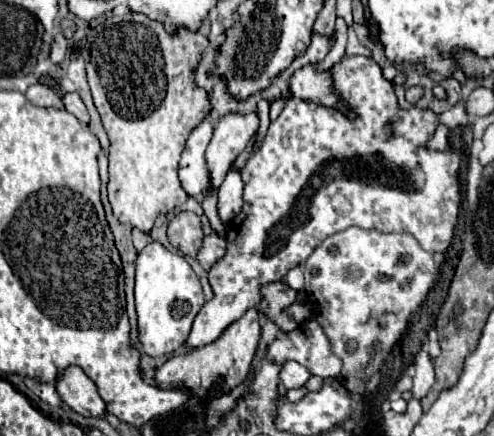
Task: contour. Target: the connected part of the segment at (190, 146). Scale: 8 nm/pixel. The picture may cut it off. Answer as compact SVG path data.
M205 117L205 121L191 131L185 151L179 161L179 181L187 195L197 197L207 189L207 167L203 161L203 153L207 149L207 141L213 133L213 119Z

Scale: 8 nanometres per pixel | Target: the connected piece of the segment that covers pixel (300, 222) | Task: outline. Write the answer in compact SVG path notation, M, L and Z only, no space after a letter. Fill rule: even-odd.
M343 57L343 61L331 67L331 77L333 83L341 83L341 97L355 117L349 119L347 111L291 97L281 115L271 121L261 149L255 151L241 169L245 183L243 207L227 225L227 255L209 271L215 297L205 303L195 317L191 333L183 343L185 349L213 343L233 321L259 303L259 285L281 281L289 269L303 265L325 237L351 225L381 233L409 233L429 253L445 253L451 245L461 201L457 179L461 161L455 151L439 153L425 147L439 125L437 115L419 107L403 111L397 105L391 81L383 79L381 67L371 57ZM357 157L363 157L365 165L365 175L361 173L361 177L353 177L355 163L351 161Z

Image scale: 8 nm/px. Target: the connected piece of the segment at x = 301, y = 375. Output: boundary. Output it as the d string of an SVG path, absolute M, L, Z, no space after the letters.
M287 361L283 371L281 371L281 383L287 387L287 389L293 389L293 387L303 387L305 381L309 379L309 371L299 365L297 361Z

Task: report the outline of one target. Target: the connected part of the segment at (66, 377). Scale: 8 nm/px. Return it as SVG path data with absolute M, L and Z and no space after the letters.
M69 365L63 369L55 381L57 395L63 403L67 403L73 411L85 417L103 417L105 401L97 393L97 385L85 375L81 367Z

